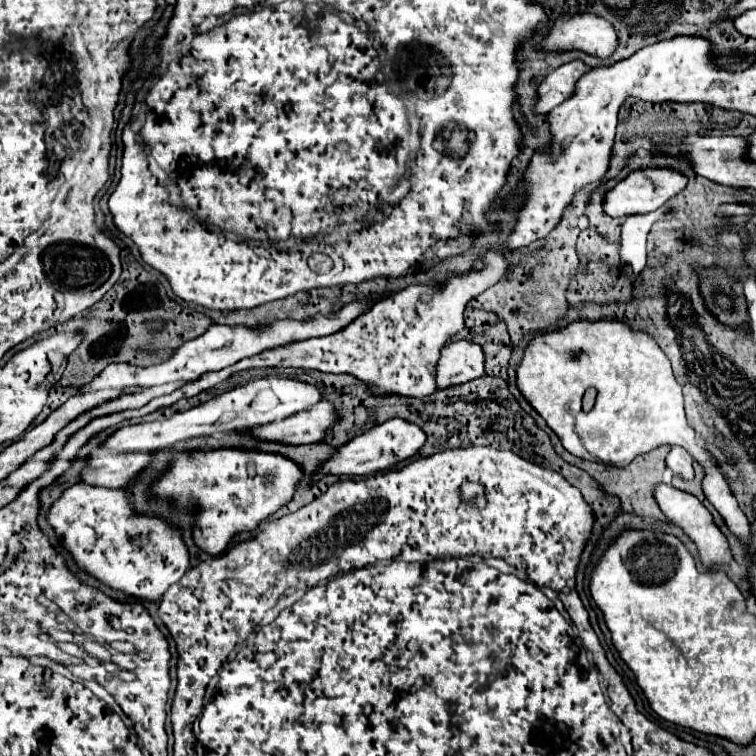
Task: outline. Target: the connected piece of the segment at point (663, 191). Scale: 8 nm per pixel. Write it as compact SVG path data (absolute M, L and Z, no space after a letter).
M639 169L631 171L625 179L621 179L613 189L605 193L603 211L609 217L623 217L623 215L639 215L651 213L665 205L673 195L677 195L687 185L687 177L671 169Z

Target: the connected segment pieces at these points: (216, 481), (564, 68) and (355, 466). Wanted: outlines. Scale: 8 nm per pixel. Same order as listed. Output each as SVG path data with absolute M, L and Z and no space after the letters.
M241 449L175 453L175 463L151 487L151 493L161 499L175 501L177 507L189 507L197 503L199 515L193 529L193 541L211 555L219 555L227 549L235 533L257 529L259 521L287 505L301 475L301 469L293 461L273 453Z
M571 61L571 63L561 65L559 69L551 71L539 83L539 87L535 91L537 103L535 103L533 111L547 115L553 107L557 107L561 101L565 101L573 93L577 79L585 73L587 73L587 67L581 61Z
M393 419L393 421L385 421L385 425L377 425L377 429L369 429L363 435L353 437L351 441L347 441L345 445L341 445L337 449L337 453L333 453L333 457L329 457L327 461L323 461L317 467L317 473L313 475L313 485L325 477L325 475L375 475L381 471L391 469L393 465L413 457L425 443L425 433L413 425L407 423L403 419Z

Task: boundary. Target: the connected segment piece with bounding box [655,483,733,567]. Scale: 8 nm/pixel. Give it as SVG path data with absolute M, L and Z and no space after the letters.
M661 483L661 485L655 489L655 499L657 499L661 511L667 515L667 519L669 519L671 523L679 525L679 527L695 541L695 545L697 545L697 549L699 549L699 557L701 557L701 561L703 561L705 567L715 565L715 563L731 563L731 561L733 561L725 535L723 535L723 533L719 531L719 527L713 523L711 513L701 505L701 501L699 501L697 497L693 497L693 495L689 495L689 493L685 493L685 491L679 491L679 489L675 489L673 485L663 485L663 483Z

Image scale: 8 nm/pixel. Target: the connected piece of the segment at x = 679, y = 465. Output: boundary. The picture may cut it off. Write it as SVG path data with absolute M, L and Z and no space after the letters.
M673 447L669 451L667 467L673 469L683 479L693 479L693 457L689 457L683 447Z

